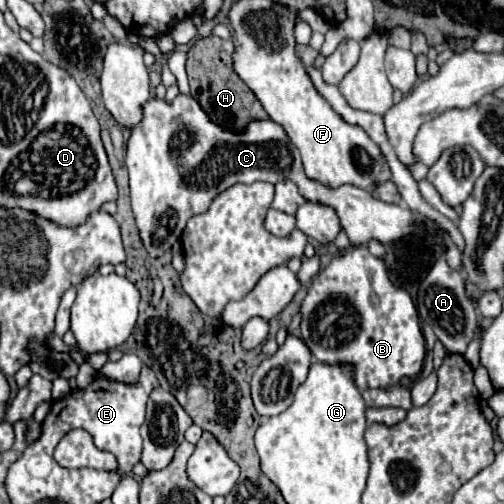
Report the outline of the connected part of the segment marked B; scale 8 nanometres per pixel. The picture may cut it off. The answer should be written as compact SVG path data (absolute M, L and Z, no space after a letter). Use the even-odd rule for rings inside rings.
M367 246L349 248L331 260L313 280L301 314L301 338L311 354L325 364L349 364L359 390L389 388L403 376L417 376L421 372L425 338L415 304L407 292L391 284L383 260L375 258ZM335 304L339 304L337 310L347 304L353 314L327 314L327 306L333 310Z

